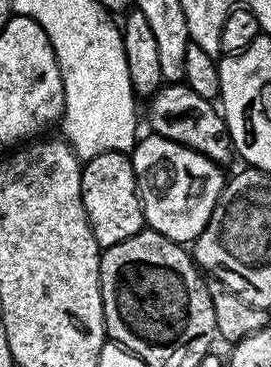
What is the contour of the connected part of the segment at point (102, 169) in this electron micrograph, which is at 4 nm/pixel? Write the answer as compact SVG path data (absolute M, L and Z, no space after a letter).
M126 153L96 155L82 165L82 198L86 218L99 247L124 243L144 228L142 199L138 195L138 180L133 160Z

